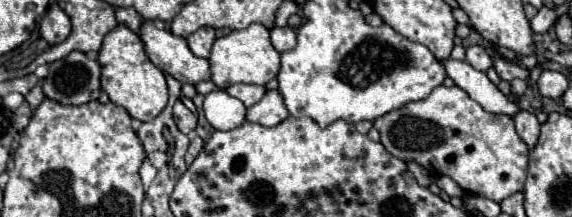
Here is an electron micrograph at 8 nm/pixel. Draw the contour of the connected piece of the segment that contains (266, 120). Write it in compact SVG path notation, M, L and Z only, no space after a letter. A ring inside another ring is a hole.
M279 89L267 91L259 103L255 103L253 107L247 109L247 121L259 123L265 127L273 127L273 125L285 121L287 117L289 117L289 113L287 113L287 107L283 105L283 95L279 93Z

